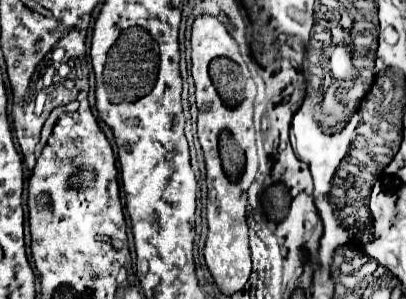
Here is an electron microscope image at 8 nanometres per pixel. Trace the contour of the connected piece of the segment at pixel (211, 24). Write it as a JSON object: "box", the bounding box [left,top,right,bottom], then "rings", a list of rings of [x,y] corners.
{"box":[191,14,243,94],"rings":[[[199,14],[193,22],[191,36],[191,56],[193,56],[193,80],[195,94],[205,94],[205,90],[215,90],[209,78],[209,62],[217,56],[229,56],[233,62],[243,66],[243,58],[239,54],[237,42],[231,38],[227,28],[209,14]]]}

